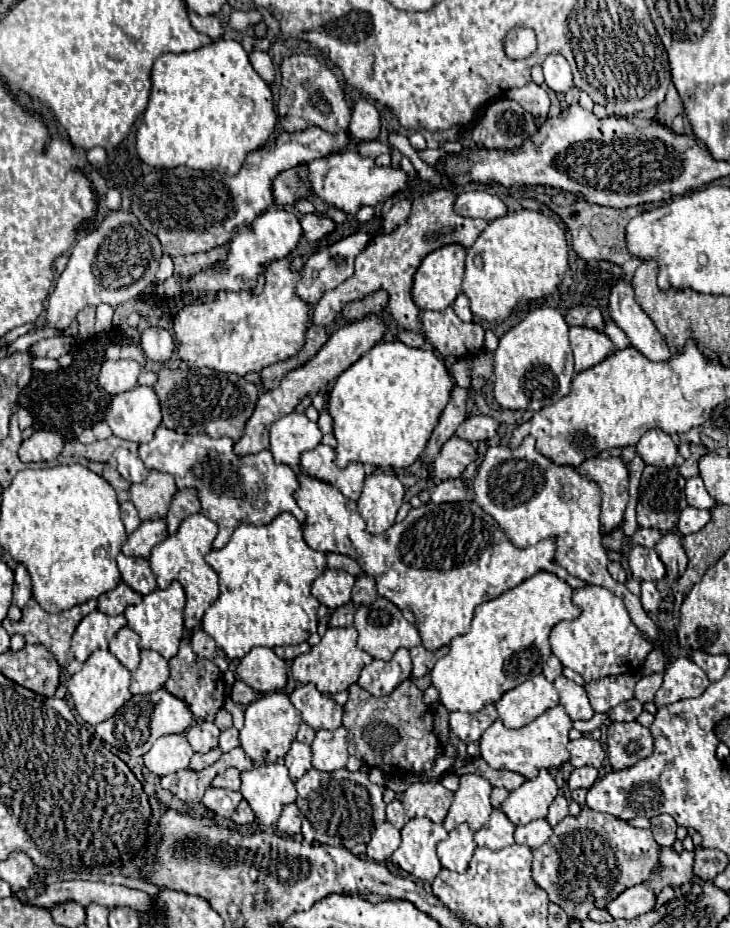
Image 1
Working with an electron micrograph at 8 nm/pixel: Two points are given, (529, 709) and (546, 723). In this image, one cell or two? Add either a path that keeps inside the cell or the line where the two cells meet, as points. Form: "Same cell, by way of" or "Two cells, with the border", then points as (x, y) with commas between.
Two cells, with the border (500, 719), (507, 728), (523, 728), (523, 726), (533, 722), (537, 716), (543, 714), (545, 710), (554, 708), (560, 703)

